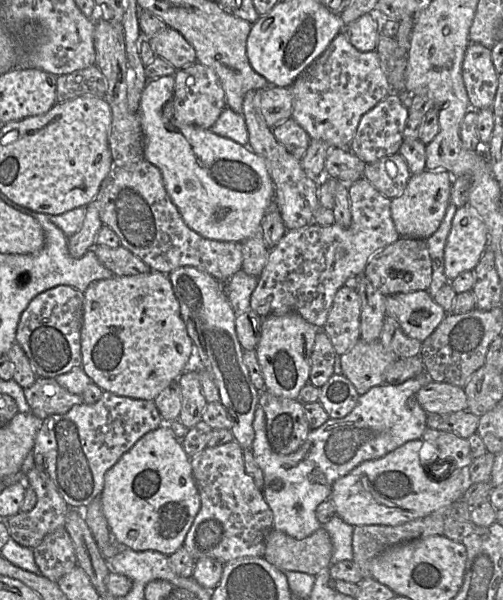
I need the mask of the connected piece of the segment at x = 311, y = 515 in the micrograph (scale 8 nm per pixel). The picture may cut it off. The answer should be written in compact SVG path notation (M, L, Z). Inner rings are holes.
M426 373L402 384L381 384L359 396L354 409L344 418L329 418L317 429L310 430L304 444L294 453L275 453L266 435L266 416L258 405L253 428L255 438L252 451L263 472L264 498L273 513L274 529L294 539L302 540L322 525L316 517L316 508L330 498L333 484L361 463L382 458L405 443L422 439L427 429L427 413L417 401L417 392L431 380ZM280 478L283 488L273 491L270 482Z

